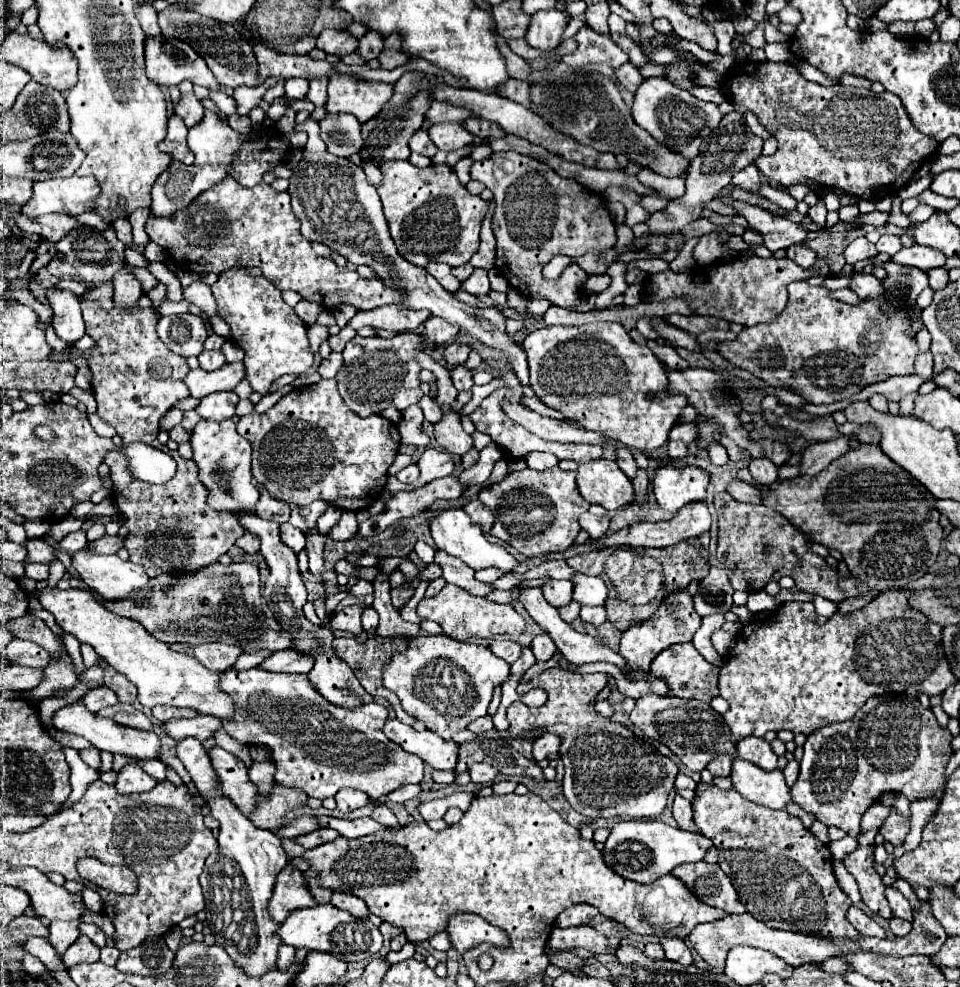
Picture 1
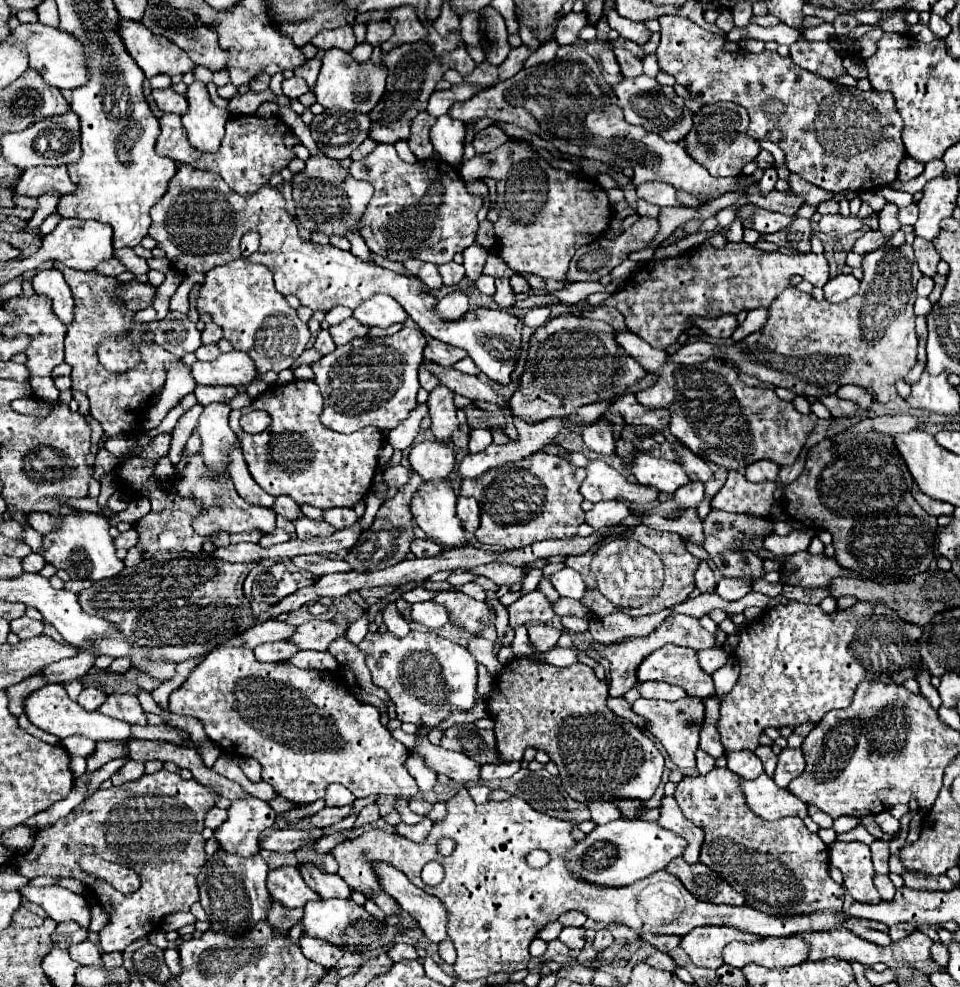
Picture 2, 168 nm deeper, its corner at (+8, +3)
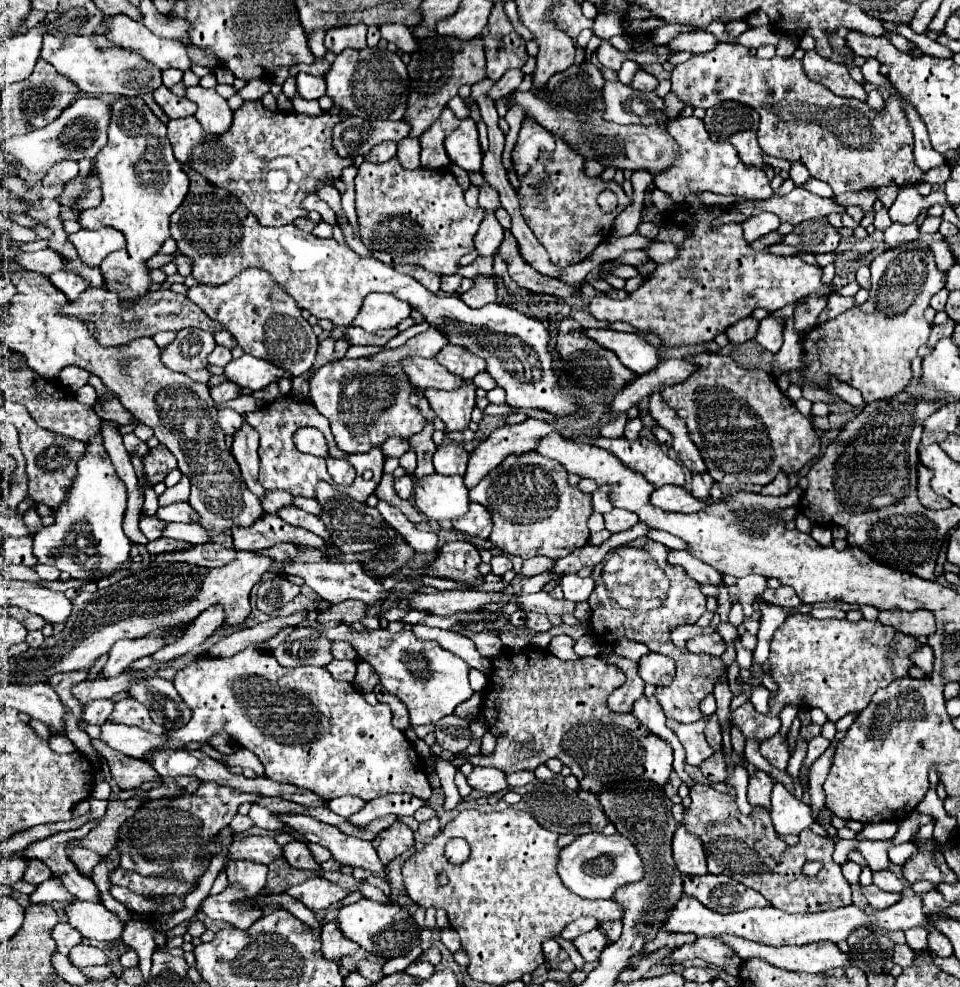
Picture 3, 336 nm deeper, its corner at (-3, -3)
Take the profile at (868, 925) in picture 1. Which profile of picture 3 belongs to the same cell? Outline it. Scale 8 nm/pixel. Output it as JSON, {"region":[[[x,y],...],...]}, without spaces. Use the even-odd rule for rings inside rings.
{"region":[[[895,946],[895,950],[893,950],[893,960],[895,960],[895,964],[899,964],[899,966],[911,966],[913,964],[913,960],[917,958],[917,954],[909,948],[909,946]]]}

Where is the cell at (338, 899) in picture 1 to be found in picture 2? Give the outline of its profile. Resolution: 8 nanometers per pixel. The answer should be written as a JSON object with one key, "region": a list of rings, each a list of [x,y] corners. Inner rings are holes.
{"region":[[[304,864],[300,866],[300,872],[304,876],[304,882],[316,892],[320,894],[322,900],[328,898],[350,898],[350,888],[346,886],[346,882],[342,882],[342,878],[338,874],[328,874],[322,872],[320,868],[316,868],[314,864]]]}

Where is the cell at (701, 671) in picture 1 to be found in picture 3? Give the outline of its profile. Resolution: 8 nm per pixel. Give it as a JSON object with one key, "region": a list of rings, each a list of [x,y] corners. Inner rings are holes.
{"region":[[[649,652],[639,660],[639,674],[649,684],[655,686],[669,684],[669,680],[673,680],[673,672],[675,672],[675,664],[667,656]]]}

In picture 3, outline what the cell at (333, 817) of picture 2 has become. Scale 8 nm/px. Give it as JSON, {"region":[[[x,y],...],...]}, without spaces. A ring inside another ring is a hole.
{"region":[[[389,794],[389,796],[381,796],[377,800],[367,802],[361,812],[349,816],[349,822],[357,824],[357,826],[365,826],[375,818],[387,816],[387,814],[395,814],[395,816],[413,816],[415,810],[419,810],[425,804],[425,800],[419,800],[417,796],[409,796],[409,794]]]}

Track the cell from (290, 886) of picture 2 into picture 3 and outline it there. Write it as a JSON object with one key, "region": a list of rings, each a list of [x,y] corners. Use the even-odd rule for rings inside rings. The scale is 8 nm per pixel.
{"region":[[[323,876],[321,878],[309,878],[299,886],[291,886],[287,890],[287,894],[301,900],[309,910],[329,908],[331,904],[337,904],[339,900],[349,896],[349,892],[345,888],[341,888],[335,882],[325,880]]]}

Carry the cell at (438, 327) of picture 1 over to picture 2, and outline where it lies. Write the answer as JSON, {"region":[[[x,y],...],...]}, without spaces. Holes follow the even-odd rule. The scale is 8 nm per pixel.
{"region":[[[452,292],[434,306],[434,312],[438,312],[438,318],[442,320],[446,318],[446,322],[462,318],[466,310],[468,310],[468,298],[462,292]]]}

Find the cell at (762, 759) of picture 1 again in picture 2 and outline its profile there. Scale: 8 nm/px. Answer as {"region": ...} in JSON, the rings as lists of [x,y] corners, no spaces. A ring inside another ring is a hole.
{"region":[[[742,750],[742,752],[726,752],[726,760],[728,760],[728,768],[742,776],[742,778],[758,778],[762,772],[764,772],[764,766],[762,766],[762,760],[754,754],[754,752],[748,752],[748,750]]]}

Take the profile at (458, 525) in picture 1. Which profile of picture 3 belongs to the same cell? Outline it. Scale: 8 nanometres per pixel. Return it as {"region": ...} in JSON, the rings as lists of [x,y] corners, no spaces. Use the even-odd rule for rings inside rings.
{"region":[[[429,474],[415,484],[415,504],[427,518],[457,518],[469,508],[461,476]]]}

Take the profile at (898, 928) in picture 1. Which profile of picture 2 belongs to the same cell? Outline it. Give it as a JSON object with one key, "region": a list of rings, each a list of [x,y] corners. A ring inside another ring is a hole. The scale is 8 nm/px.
{"region":[[[896,924],[896,926],[890,926],[890,938],[896,942],[896,940],[900,940],[900,938],[906,938],[908,934],[912,934],[916,930],[916,926],[912,926],[912,924]]]}

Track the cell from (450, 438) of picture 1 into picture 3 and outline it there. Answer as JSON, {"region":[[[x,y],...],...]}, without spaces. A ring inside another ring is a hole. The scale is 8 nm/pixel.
{"region":[[[469,380],[467,384],[455,390],[423,390],[435,414],[445,422],[447,432],[465,430],[471,422],[471,410],[475,406],[475,384]]]}

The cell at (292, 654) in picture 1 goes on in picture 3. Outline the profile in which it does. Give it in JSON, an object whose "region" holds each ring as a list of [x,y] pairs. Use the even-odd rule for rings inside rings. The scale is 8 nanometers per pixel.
{"region":[[[333,660],[333,662],[327,666],[327,670],[329,670],[331,676],[337,678],[337,680],[353,682],[353,678],[355,678],[355,666],[357,666],[357,662],[353,662],[353,660]]]}

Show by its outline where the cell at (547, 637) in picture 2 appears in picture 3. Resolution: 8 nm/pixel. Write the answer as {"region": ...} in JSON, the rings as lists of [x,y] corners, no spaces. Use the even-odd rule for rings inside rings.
{"region":[[[553,636],[547,650],[561,660],[577,660],[580,657],[573,652],[573,644],[575,644],[575,640],[569,636]]]}

